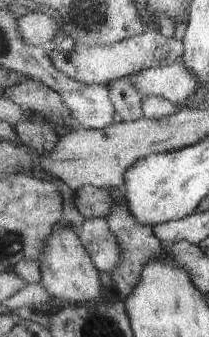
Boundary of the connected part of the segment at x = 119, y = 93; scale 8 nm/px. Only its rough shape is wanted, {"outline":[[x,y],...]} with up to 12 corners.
{"outline":[[129,77],[107,86],[124,122],[143,117],[142,94]]}

